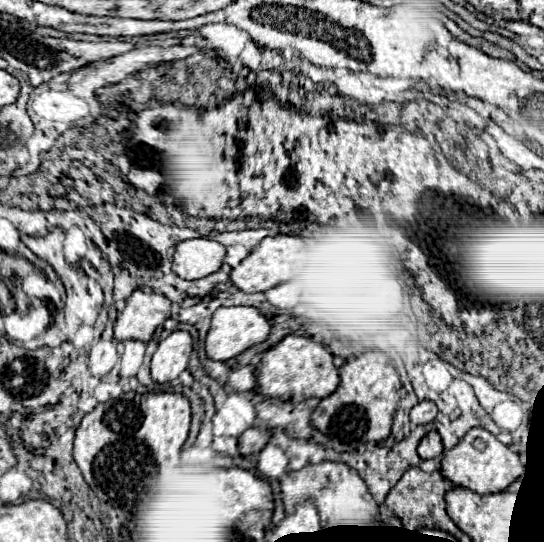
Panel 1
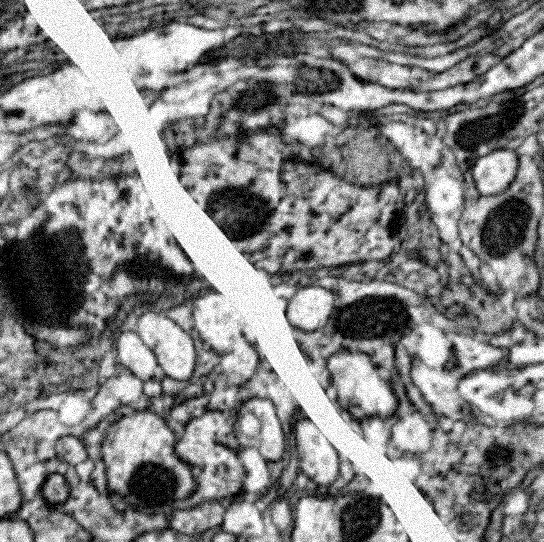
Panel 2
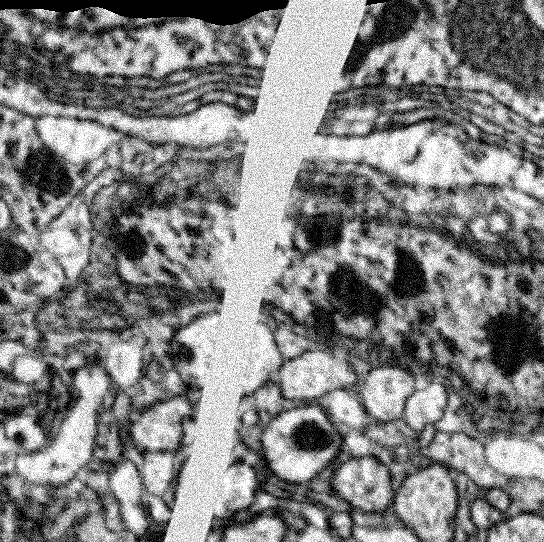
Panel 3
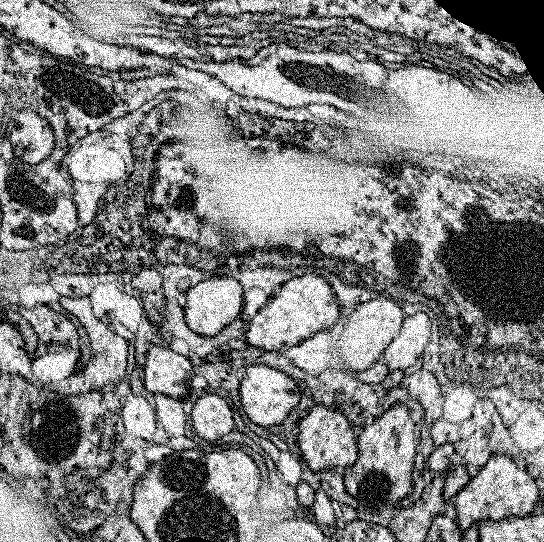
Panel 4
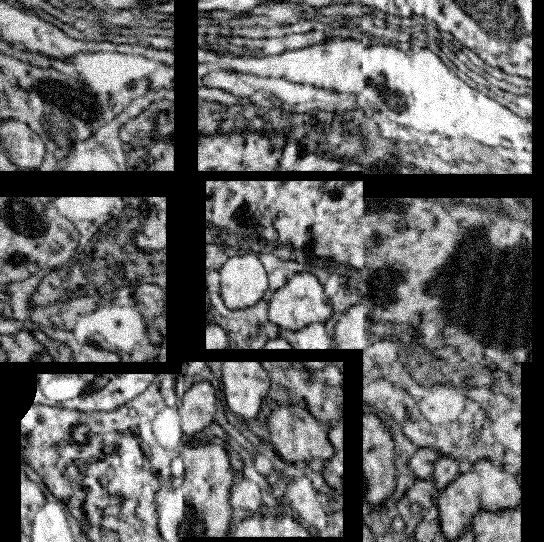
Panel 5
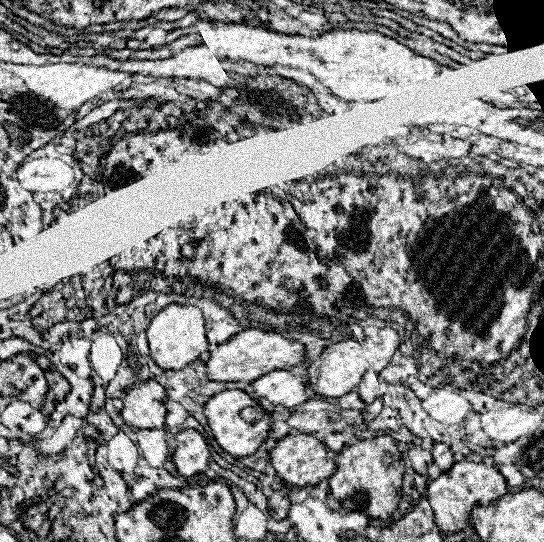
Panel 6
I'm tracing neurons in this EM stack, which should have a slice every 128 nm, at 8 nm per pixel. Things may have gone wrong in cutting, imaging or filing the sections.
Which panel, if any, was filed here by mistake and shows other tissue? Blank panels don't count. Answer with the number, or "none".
none

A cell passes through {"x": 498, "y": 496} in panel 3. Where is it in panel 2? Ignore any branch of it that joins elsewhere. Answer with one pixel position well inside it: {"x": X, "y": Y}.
{"x": 54, "y": 490}

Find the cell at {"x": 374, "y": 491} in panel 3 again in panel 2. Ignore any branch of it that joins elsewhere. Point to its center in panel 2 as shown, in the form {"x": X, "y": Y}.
{"x": 217, "y": 472}

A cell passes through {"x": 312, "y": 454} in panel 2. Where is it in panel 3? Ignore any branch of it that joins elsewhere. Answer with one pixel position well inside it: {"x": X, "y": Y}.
{"x": 234, "y": 494}

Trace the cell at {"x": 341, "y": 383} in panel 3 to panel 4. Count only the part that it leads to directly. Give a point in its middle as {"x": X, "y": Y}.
{"x": 304, "y": 308}

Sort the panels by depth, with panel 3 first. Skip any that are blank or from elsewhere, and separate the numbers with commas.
3, 6, 5, 4, 1, 2

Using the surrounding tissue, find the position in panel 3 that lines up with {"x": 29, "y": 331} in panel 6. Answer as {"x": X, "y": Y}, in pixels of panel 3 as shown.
{"x": 30, "y": 336}

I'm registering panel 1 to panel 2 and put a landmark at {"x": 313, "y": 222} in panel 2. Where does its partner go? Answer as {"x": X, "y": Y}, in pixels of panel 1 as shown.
{"x": 236, "y": 157}

